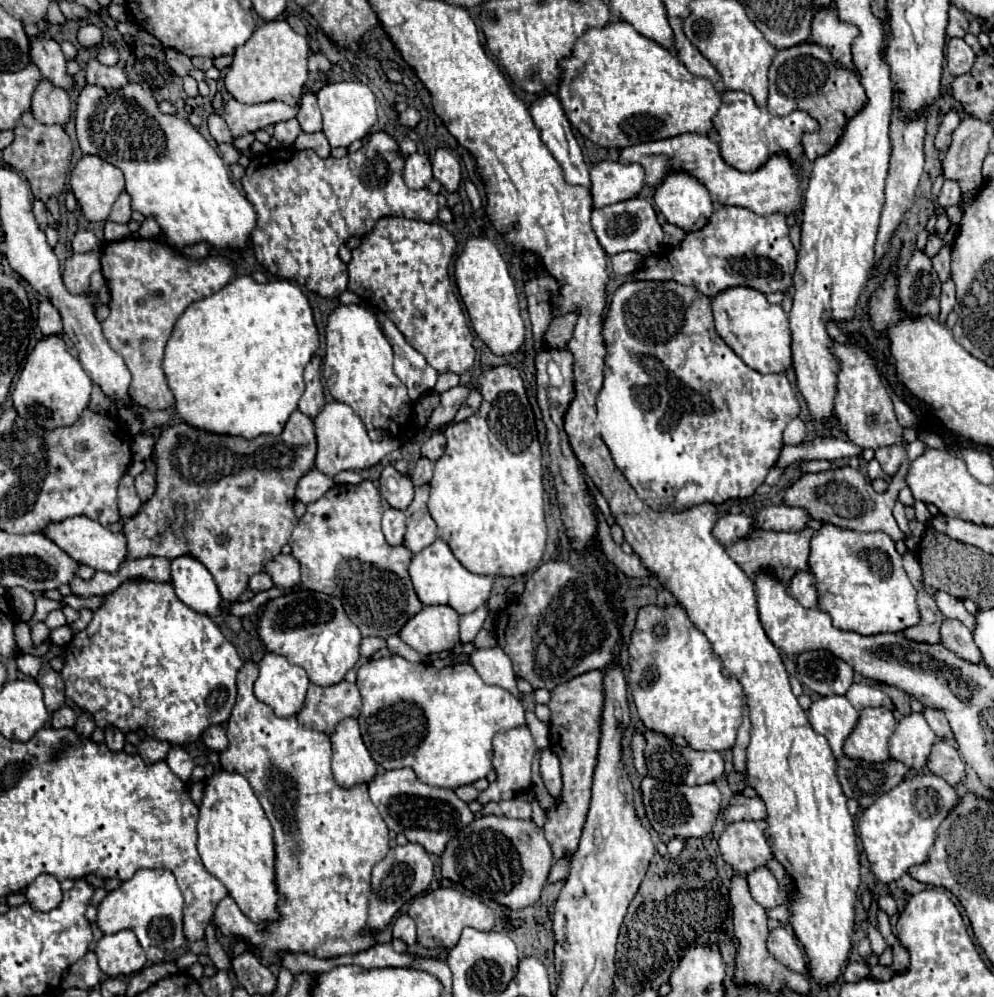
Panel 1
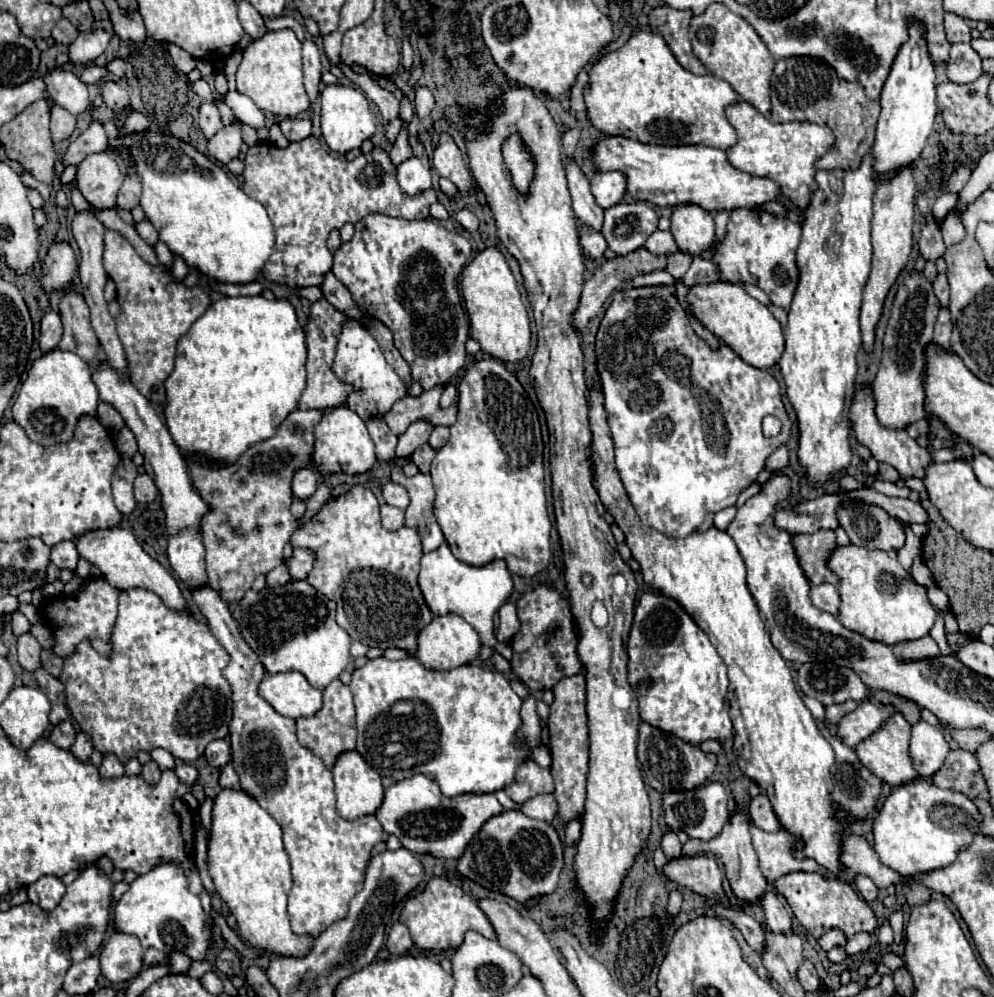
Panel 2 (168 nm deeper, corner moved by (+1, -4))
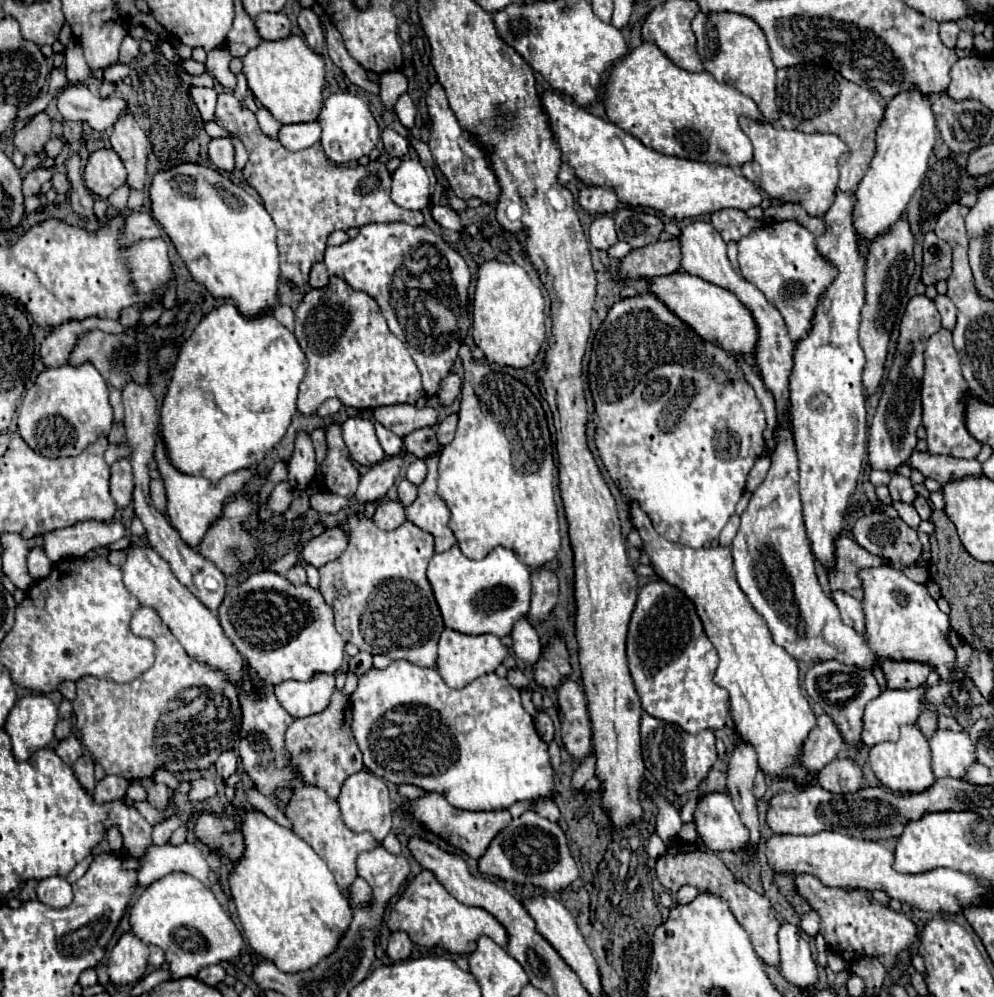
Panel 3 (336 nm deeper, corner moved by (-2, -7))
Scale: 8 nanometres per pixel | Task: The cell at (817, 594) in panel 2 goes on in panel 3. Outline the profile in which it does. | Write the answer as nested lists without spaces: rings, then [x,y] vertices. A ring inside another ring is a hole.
[[[835,591],[833,599],[835,599],[835,605],[841,611],[843,623],[853,627],[855,631],[859,631],[859,635],[865,635],[865,615],[863,615],[861,603],[857,599],[853,599],[851,595],[843,593],[843,591]]]

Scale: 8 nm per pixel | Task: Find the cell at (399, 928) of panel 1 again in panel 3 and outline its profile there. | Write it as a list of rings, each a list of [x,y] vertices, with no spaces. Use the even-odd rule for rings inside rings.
[[[397,931],[389,937],[389,945],[387,945],[387,957],[393,959],[393,961],[403,961],[411,955],[411,949],[413,949],[413,943],[409,939],[407,933],[403,931]]]

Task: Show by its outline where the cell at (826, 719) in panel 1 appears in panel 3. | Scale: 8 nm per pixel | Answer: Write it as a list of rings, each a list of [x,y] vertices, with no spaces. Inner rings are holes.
[[[931,669],[931,675],[927,677],[927,681],[917,687],[917,689],[911,689],[911,691],[883,691],[877,699],[873,699],[867,707],[865,707],[865,717],[863,717],[863,723],[865,723],[865,729],[863,729],[863,743],[867,747],[873,747],[877,743],[883,743],[883,741],[895,741],[899,739],[899,729],[903,725],[915,725],[921,711],[927,707],[925,703],[925,691],[927,687],[933,687],[935,683],[939,683],[939,677],[935,670]]]

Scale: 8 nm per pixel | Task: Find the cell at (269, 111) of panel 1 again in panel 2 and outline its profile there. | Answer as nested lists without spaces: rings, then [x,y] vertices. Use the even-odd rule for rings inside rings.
[[[234,120],[232,124],[224,126],[216,136],[208,140],[208,152],[222,164],[228,164],[240,154],[242,146],[242,122]]]

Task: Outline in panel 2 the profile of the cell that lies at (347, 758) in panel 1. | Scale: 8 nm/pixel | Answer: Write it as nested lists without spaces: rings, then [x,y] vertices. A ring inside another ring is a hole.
[[[358,750],[342,752],[336,758],[332,772],[336,784],[336,808],[342,818],[354,820],[376,812],[384,796],[380,774],[364,762]]]

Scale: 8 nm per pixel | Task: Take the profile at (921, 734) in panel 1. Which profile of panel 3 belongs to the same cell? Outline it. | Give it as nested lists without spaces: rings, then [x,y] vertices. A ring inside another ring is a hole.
[[[937,731],[931,739],[933,753],[933,773],[935,777],[963,777],[967,767],[975,765],[975,745],[969,733],[953,733],[953,731]]]

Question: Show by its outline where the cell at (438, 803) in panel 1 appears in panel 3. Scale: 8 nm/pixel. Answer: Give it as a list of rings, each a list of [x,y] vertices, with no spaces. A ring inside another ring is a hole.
[[[427,793],[421,799],[411,801],[409,805],[409,813],[415,821],[419,821],[421,825],[425,825],[431,833],[443,837],[445,841],[449,841],[453,847],[465,851],[467,855],[471,855],[473,859],[479,859],[489,843],[493,841],[493,837],[511,823],[511,815],[507,809],[503,811],[463,811],[463,809],[455,809],[447,803],[445,797],[441,797],[439,793]],[[451,837],[459,837],[459,841],[451,841]]]

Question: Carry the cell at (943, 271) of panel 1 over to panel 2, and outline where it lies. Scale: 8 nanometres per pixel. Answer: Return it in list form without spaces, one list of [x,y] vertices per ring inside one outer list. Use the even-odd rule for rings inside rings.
[[[938,274],[936,276],[936,280],[934,280],[934,292],[936,292],[936,298],[940,300],[940,304],[948,306],[950,290],[948,290],[948,278],[946,278],[946,274]]]

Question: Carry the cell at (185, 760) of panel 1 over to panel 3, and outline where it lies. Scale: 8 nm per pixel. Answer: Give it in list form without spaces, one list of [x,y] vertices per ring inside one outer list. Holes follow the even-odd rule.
[[[195,779],[193,781],[193,787],[191,787],[191,793],[189,793],[189,799],[191,801],[203,801],[203,799],[209,799],[217,793],[217,787],[211,779]]]

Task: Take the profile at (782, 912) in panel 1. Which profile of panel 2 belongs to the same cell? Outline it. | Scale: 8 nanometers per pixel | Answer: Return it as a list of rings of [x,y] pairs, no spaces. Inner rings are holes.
[[[833,929],[817,939],[817,942],[824,951],[828,952],[831,948],[837,945],[845,947],[846,936],[840,929]]]

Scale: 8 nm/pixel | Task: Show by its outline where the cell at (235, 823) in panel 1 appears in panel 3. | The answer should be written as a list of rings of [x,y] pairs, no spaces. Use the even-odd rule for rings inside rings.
[[[245,811],[241,815],[241,823],[245,835],[245,853],[235,863],[235,871],[229,877],[229,885],[249,945],[263,959],[271,961],[279,971],[285,973],[309,971],[321,959],[331,955],[337,949],[343,935],[347,933],[347,927],[353,919],[349,895],[339,889],[325,861],[293,831],[277,825],[273,819],[257,811]]]

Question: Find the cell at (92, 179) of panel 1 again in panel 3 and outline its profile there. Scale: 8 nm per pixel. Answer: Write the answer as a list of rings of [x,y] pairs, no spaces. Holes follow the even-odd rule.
[[[97,149],[85,165],[83,179],[91,193],[99,199],[107,199],[127,181],[127,171],[113,149]]]

